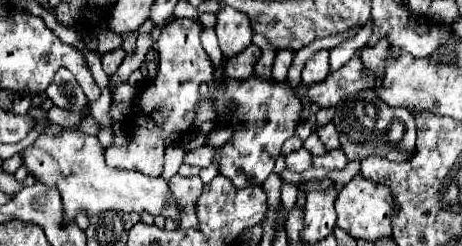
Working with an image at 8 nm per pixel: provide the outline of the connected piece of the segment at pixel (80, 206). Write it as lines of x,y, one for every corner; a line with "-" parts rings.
66,128
60,136
40,134
32,146
24,152
24,166
36,180
52,184
58,188
66,216
76,218
76,214
94,216
98,212
148,212
152,216
162,216
172,222
180,222
180,206
168,188
164,178
152,178
136,170
110,168
104,162
104,150
96,136
88,136
80,130

